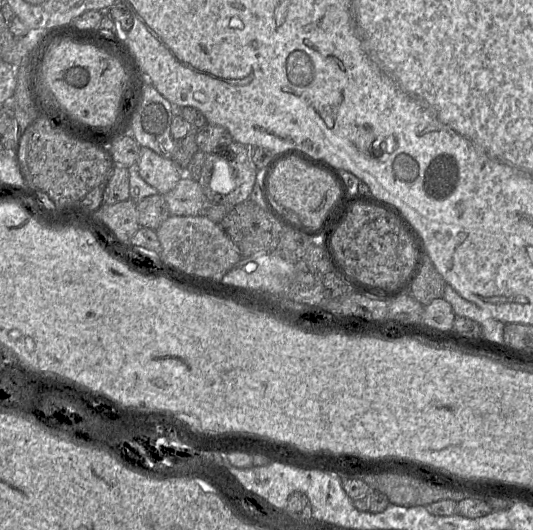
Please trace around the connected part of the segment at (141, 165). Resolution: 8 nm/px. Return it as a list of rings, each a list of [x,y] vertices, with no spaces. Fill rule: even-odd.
[[[141,147],[139,159],[137,161],[137,169],[140,176],[149,185],[156,188],[159,194],[166,194],[172,190],[184,174],[184,171],[172,158],[164,158],[147,147]]]

